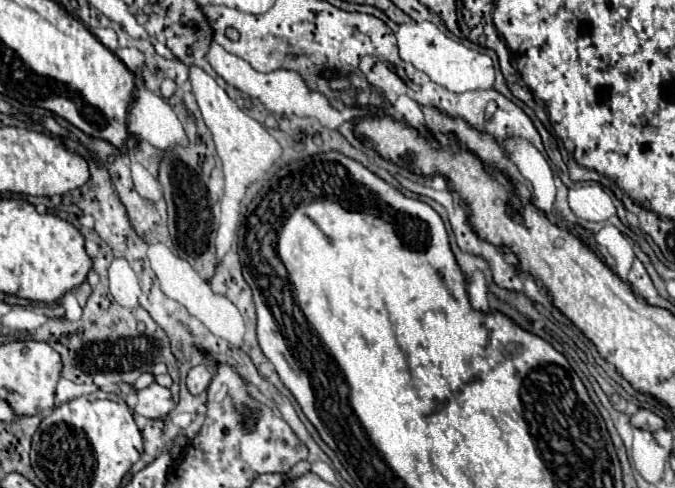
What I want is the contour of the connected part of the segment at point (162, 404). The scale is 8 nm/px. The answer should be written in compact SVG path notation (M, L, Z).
M157 383L137 391L137 405L135 413L149 417L149 419L161 419L175 407L175 401L171 399L171 393L167 387L161 387Z

